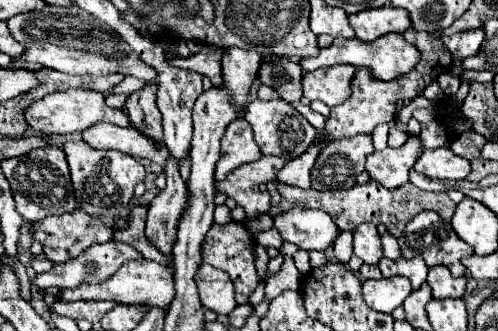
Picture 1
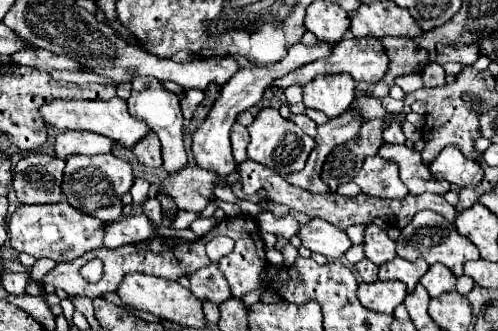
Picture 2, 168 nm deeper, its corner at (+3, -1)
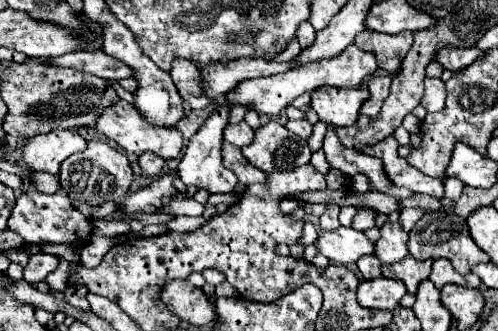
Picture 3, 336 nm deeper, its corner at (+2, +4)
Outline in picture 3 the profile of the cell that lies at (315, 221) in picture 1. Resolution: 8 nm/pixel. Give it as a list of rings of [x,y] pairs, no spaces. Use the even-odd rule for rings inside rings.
[[[339,226],[333,232],[319,232],[317,248],[321,254],[325,254],[335,264],[353,264],[361,256],[375,254],[375,244],[363,234],[353,228]]]

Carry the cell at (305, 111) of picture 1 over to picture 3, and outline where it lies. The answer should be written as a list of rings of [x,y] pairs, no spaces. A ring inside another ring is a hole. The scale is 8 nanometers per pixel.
[[[289,120],[287,124],[285,124],[285,128],[289,130],[289,132],[293,132],[293,134],[297,134],[299,138],[303,138],[303,140],[309,140],[309,136],[311,136],[311,132],[313,132],[313,126],[309,124],[309,120]]]

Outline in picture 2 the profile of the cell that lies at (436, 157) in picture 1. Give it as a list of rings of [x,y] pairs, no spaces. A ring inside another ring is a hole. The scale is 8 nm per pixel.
[[[446,147],[440,151],[440,155],[428,165],[428,171],[434,179],[444,179],[458,187],[474,187],[482,179],[480,163],[464,157],[458,147]]]

